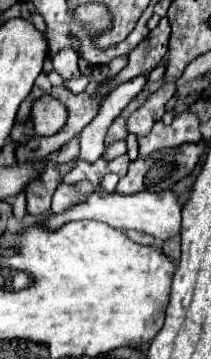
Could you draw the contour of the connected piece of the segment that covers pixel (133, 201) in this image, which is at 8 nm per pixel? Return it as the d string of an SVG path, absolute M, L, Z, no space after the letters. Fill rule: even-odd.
M96 189L96 193L92 193L86 203L80 203L60 215L52 215L52 219L46 221L46 225L56 229L68 221L94 219L94 221L108 223L114 229L136 229L136 231L142 231L142 233L148 233L152 237L166 241L180 233L180 213L182 213L182 201L172 189L166 189L162 193L144 191L136 195L118 195L118 193L106 193L104 189Z

